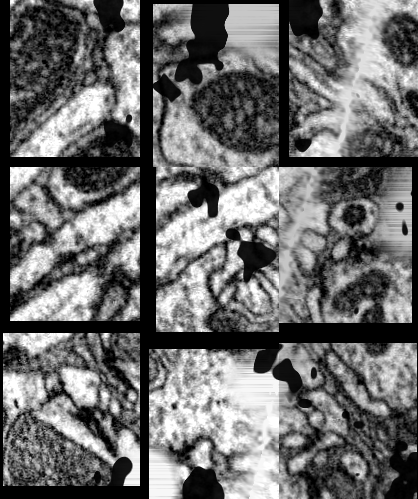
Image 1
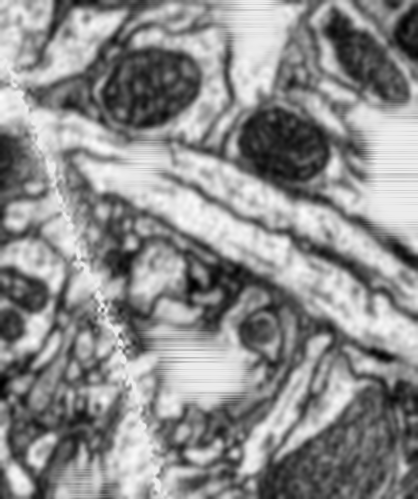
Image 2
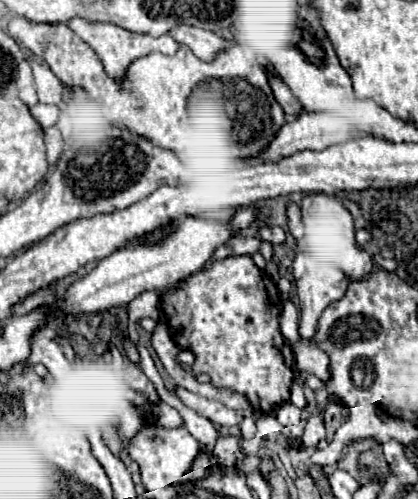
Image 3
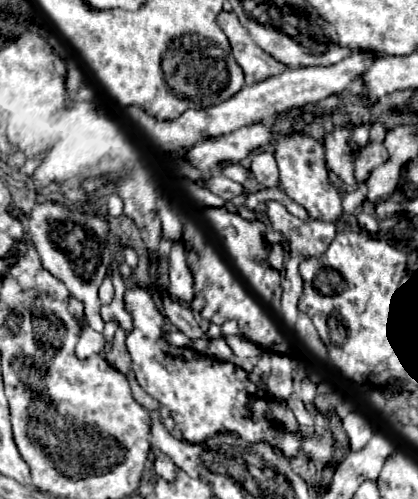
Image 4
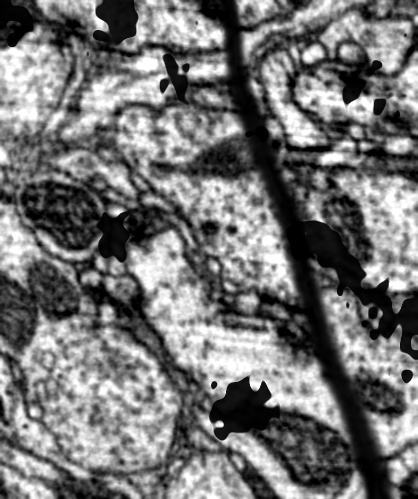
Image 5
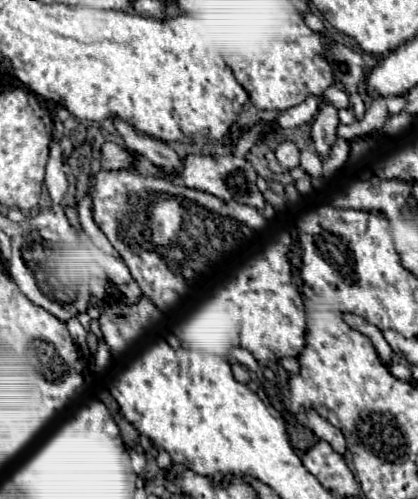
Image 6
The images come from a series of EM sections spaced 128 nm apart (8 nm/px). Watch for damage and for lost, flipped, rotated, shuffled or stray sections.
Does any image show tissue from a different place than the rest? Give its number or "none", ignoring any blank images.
none

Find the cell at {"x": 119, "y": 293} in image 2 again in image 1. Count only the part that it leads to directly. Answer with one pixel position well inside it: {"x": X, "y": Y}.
{"x": 208, "y": 394}

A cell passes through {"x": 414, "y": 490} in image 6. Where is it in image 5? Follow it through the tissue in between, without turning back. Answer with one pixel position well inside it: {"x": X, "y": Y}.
{"x": 389, "y": 399}

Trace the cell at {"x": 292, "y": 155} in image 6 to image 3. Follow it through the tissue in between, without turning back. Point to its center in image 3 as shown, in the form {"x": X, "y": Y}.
{"x": 294, "y": 215}

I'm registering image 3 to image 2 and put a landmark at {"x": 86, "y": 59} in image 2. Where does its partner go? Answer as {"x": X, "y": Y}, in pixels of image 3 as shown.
{"x": 305, "y": 93}

